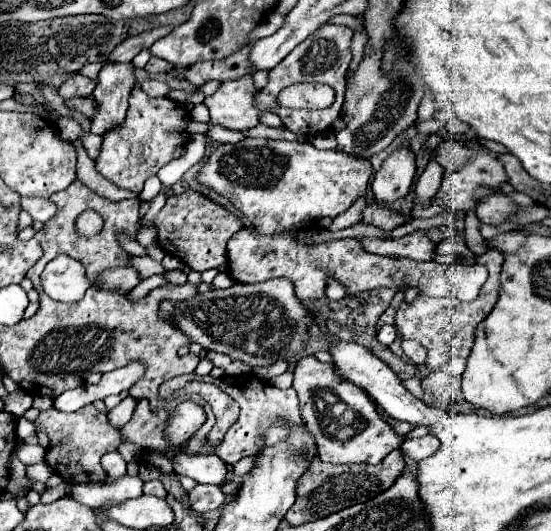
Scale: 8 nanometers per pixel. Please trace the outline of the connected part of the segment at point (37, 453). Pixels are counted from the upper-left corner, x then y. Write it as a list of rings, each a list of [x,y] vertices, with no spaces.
[[[23,443],[17,452],[18,459],[30,466],[44,461],[45,449],[39,444]]]

